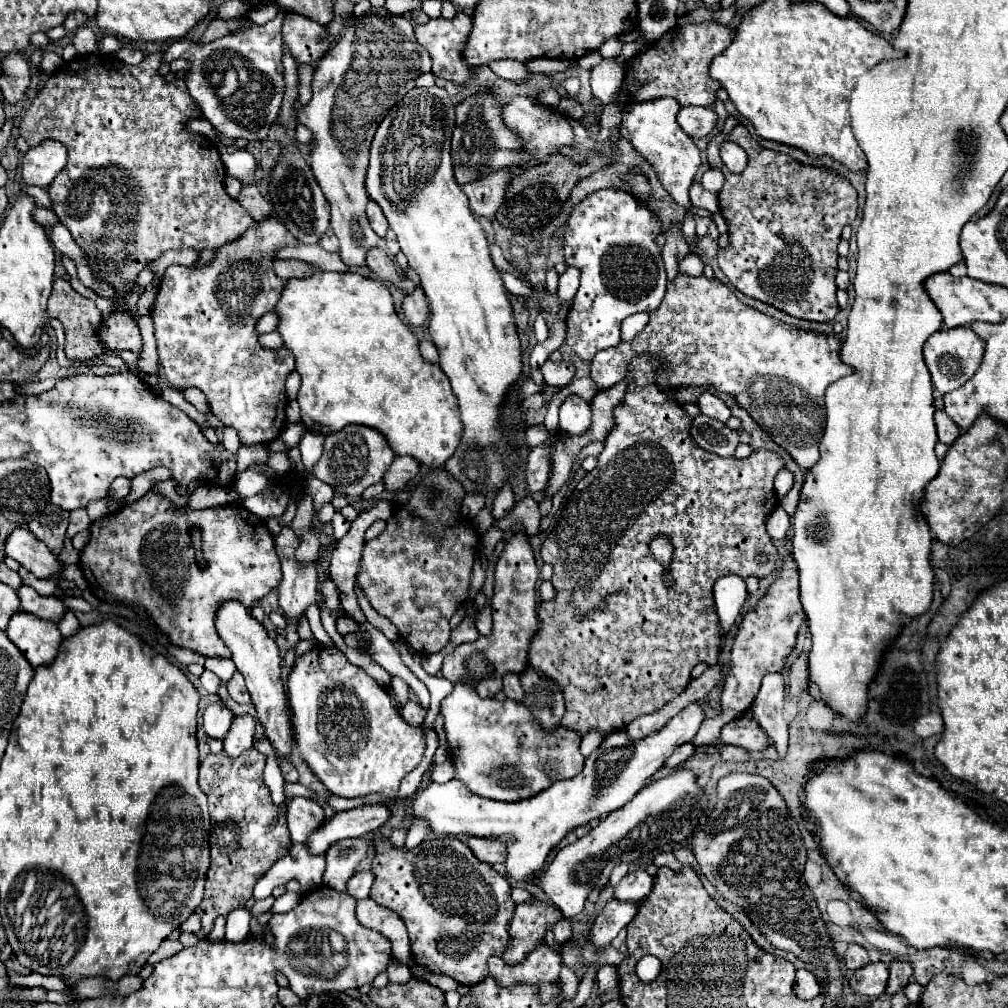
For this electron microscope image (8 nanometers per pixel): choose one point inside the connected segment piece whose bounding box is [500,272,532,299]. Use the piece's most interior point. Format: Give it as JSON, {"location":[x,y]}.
{"location":[514,286]}

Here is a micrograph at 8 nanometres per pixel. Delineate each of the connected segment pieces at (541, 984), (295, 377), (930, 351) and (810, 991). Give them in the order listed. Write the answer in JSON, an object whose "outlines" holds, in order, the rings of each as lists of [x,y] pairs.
{"outlines":[[[[541,942],[529,956],[525,956],[517,964],[507,964],[503,958],[493,956],[489,958],[487,966],[489,976],[497,980],[497,986],[535,986],[541,1002],[551,1002],[559,994],[559,972],[563,966],[563,954],[547,946],[545,942]]],[[[291,372],[289,378],[287,378],[287,398],[289,400],[295,400],[297,398],[297,392],[299,392],[299,384],[301,384],[301,378],[297,372]]],[[[969,326],[949,328],[949,330],[943,328],[931,334],[923,346],[923,354],[925,354],[925,364],[933,378],[933,386],[943,394],[963,386],[981,366],[983,352],[985,352],[985,342]]],[[[801,968],[797,970],[797,978],[795,978],[795,986],[793,986],[793,992],[797,998],[801,1000],[811,1000],[815,996],[821,994],[821,986],[819,986],[819,980],[813,972]]]]}

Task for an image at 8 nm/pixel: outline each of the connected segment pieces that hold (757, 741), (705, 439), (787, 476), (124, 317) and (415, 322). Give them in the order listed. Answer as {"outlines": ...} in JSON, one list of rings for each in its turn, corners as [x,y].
{"outlines":[[[[737,718],[735,722],[725,724],[721,728],[719,742],[733,744],[733,746],[743,746],[747,750],[763,750],[765,746],[769,746],[767,736],[757,726],[757,722],[755,720],[743,720],[743,718]]],[[[699,414],[693,418],[689,434],[693,442],[697,442],[697,446],[701,446],[703,450],[715,452],[723,458],[733,456],[733,450],[739,444],[737,430],[727,428],[723,422],[709,418],[705,414]]],[[[779,470],[779,474],[775,476],[775,492],[779,496],[779,500],[793,488],[793,474],[791,470]]],[[[115,312],[101,324],[101,342],[107,350],[131,350],[141,354],[143,342],[135,318],[127,312]]],[[[421,286],[405,296],[405,300],[403,300],[403,314],[405,314],[405,320],[407,320],[409,326],[423,328],[427,324],[429,306],[427,306],[427,298],[425,298]]]]}

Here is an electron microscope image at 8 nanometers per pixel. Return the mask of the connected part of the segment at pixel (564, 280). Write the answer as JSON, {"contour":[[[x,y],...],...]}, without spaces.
{"contour":[[[567,268],[561,276],[559,276],[559,290],[557,290],[557,298],[561,300],[561,304],[567,304],[573,300],[575,292],[579,288],[579,270],[577,268]]]}

